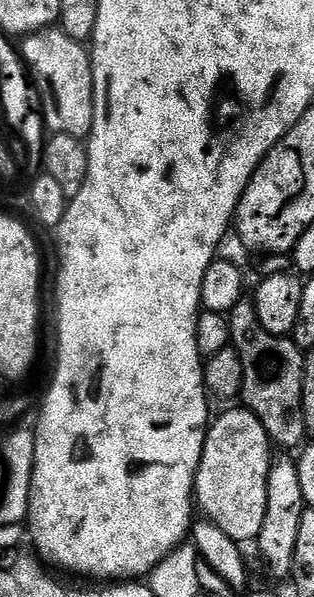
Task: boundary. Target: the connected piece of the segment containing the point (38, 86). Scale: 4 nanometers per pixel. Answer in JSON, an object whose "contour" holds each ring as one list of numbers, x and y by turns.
{"contour":[[59,26,29,32,22,44,22,59,30,69,47,131,81,138,89,136,94,118,94,78,89,49,81,41,67,36]]}

